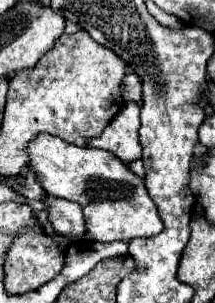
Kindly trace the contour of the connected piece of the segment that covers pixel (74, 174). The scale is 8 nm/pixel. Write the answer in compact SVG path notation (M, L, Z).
M40 134L30 140L26 154L28 170L36 174L36 180L50 196L66 198L82 206L86 218L86 238L96 242L128 242L138 236L156 236L162 232L164 224L158 216L156 204L144 188L144 182L114 154L98 148L80 148L52 134Z

